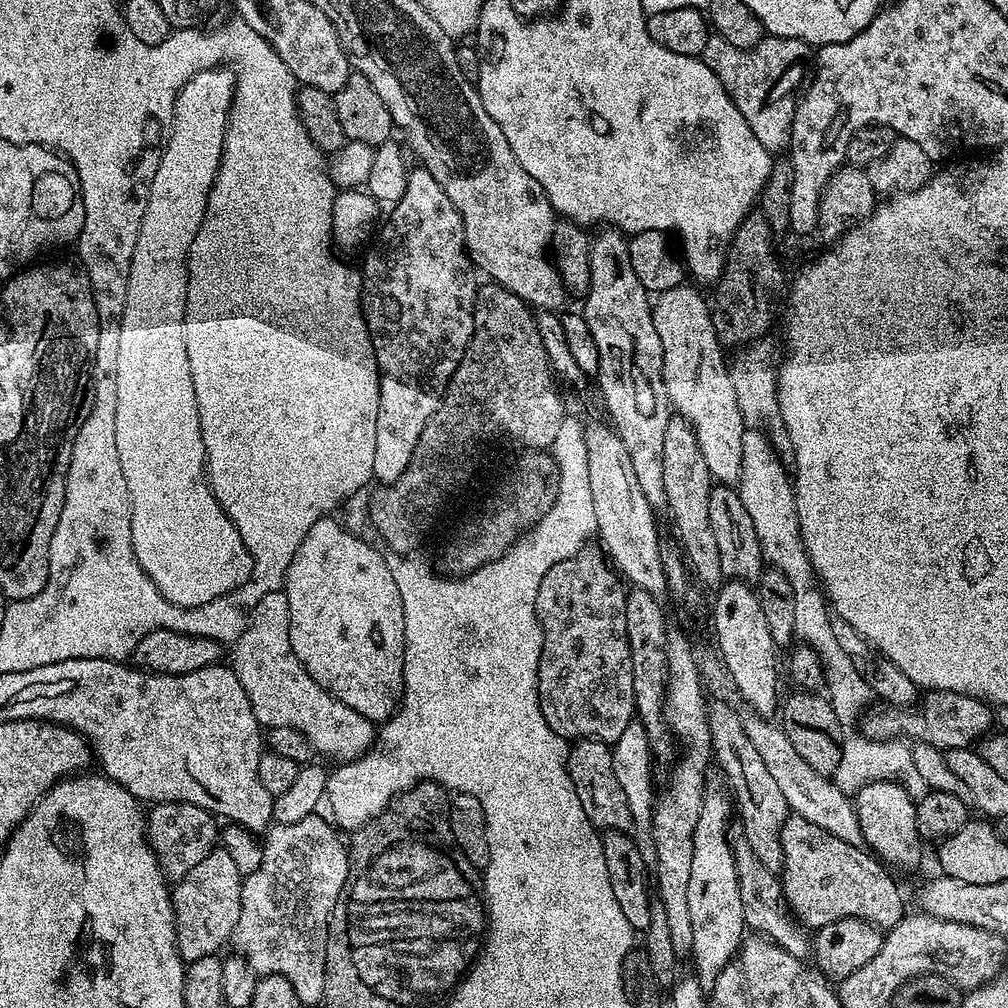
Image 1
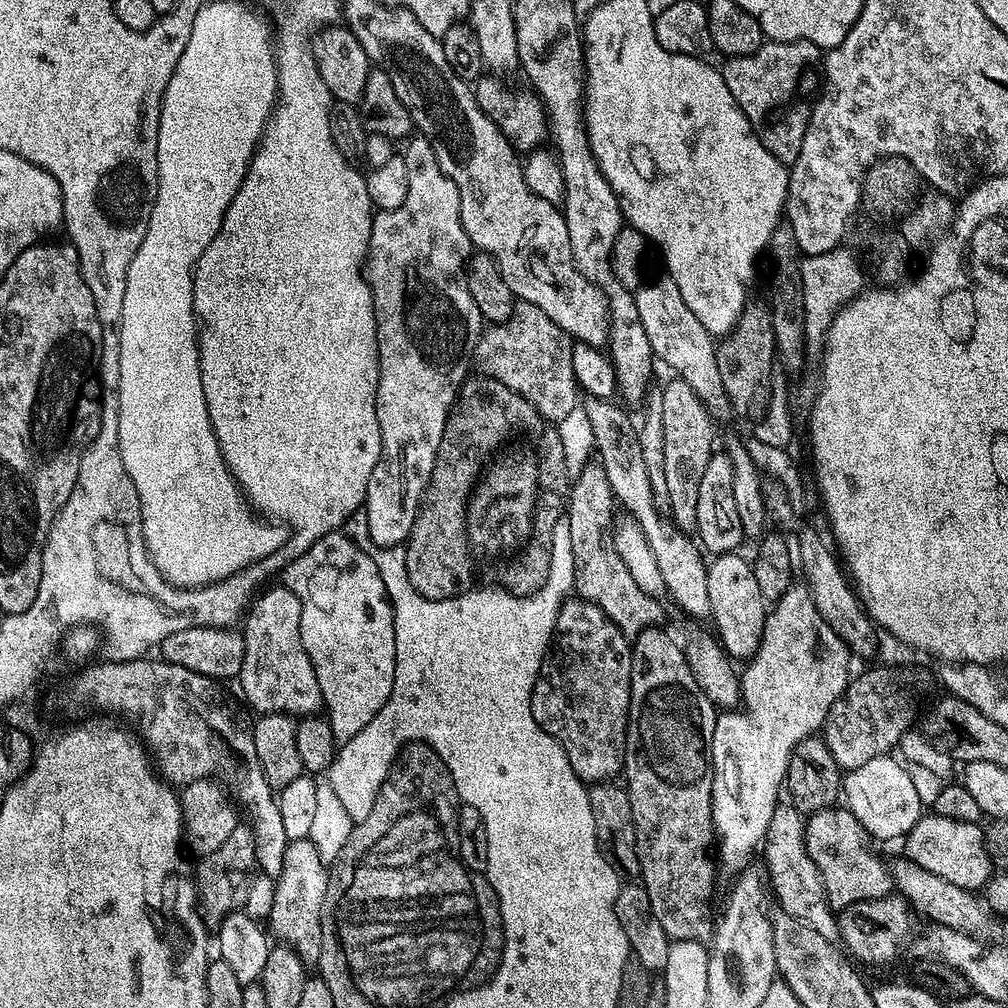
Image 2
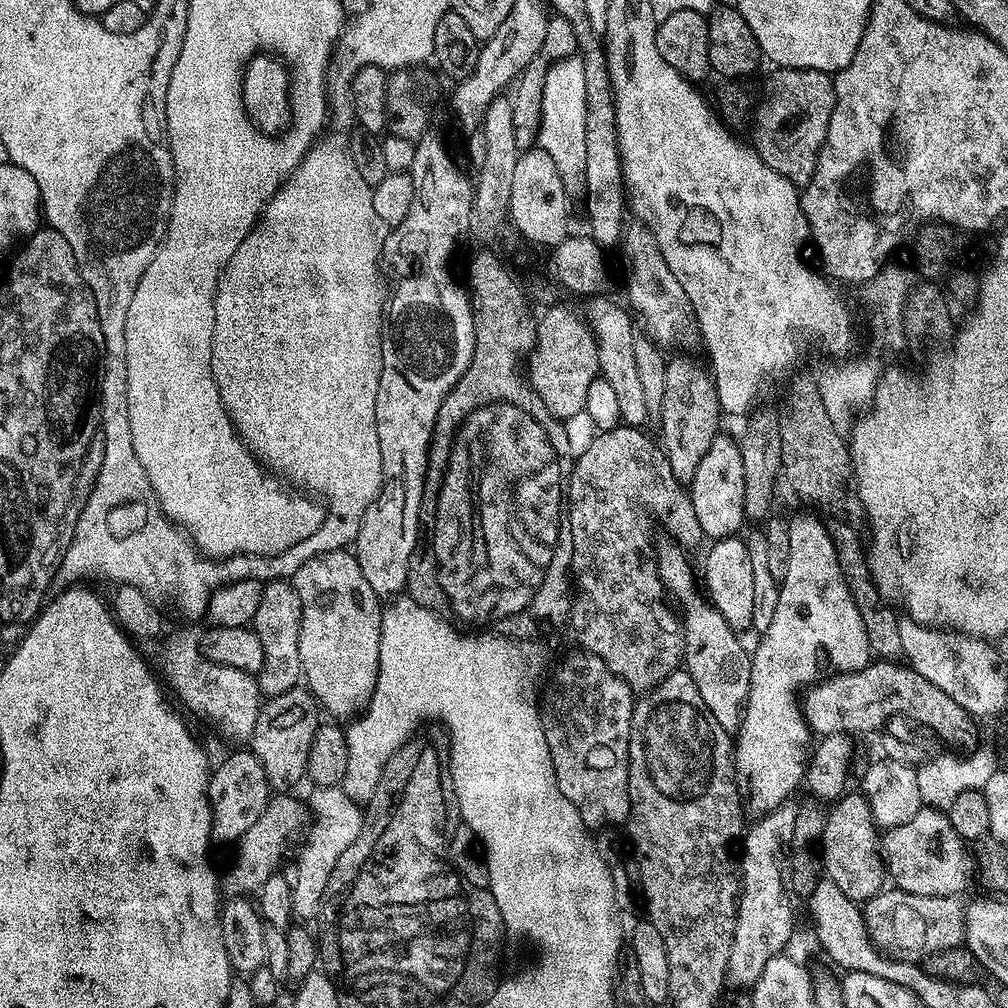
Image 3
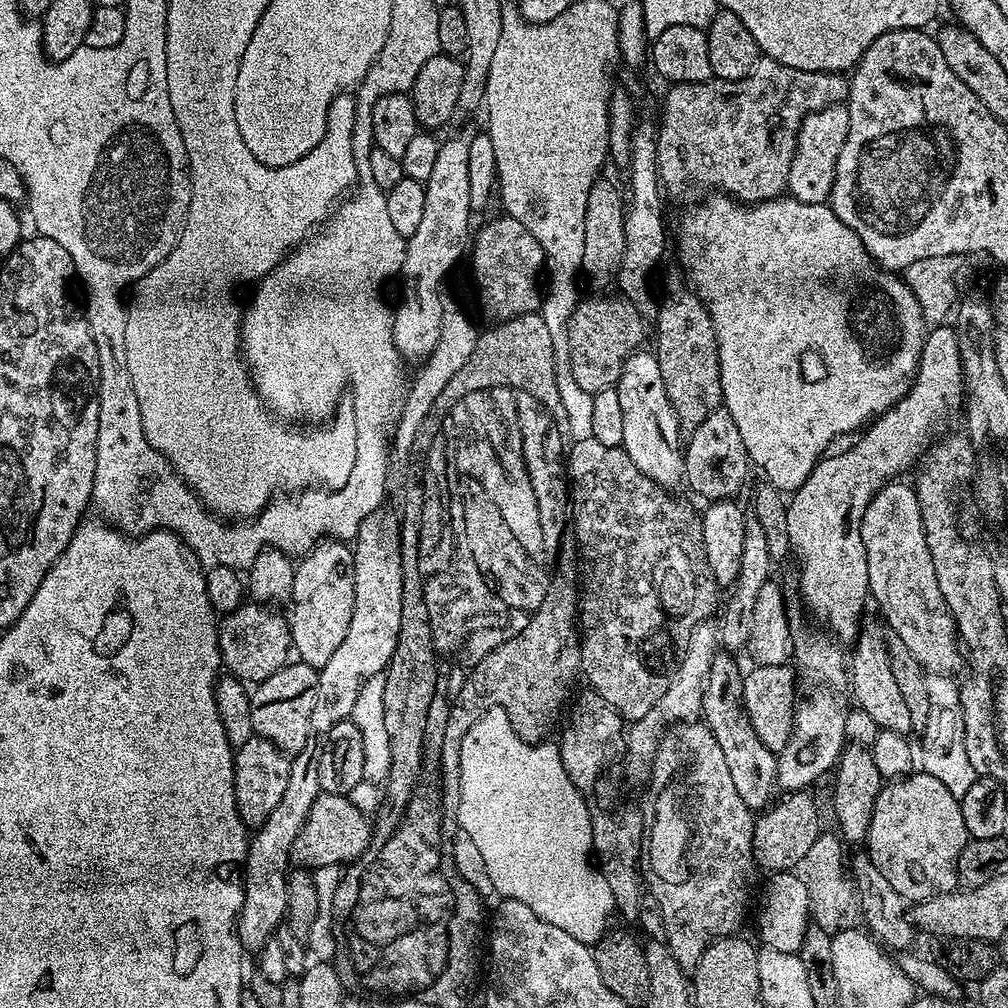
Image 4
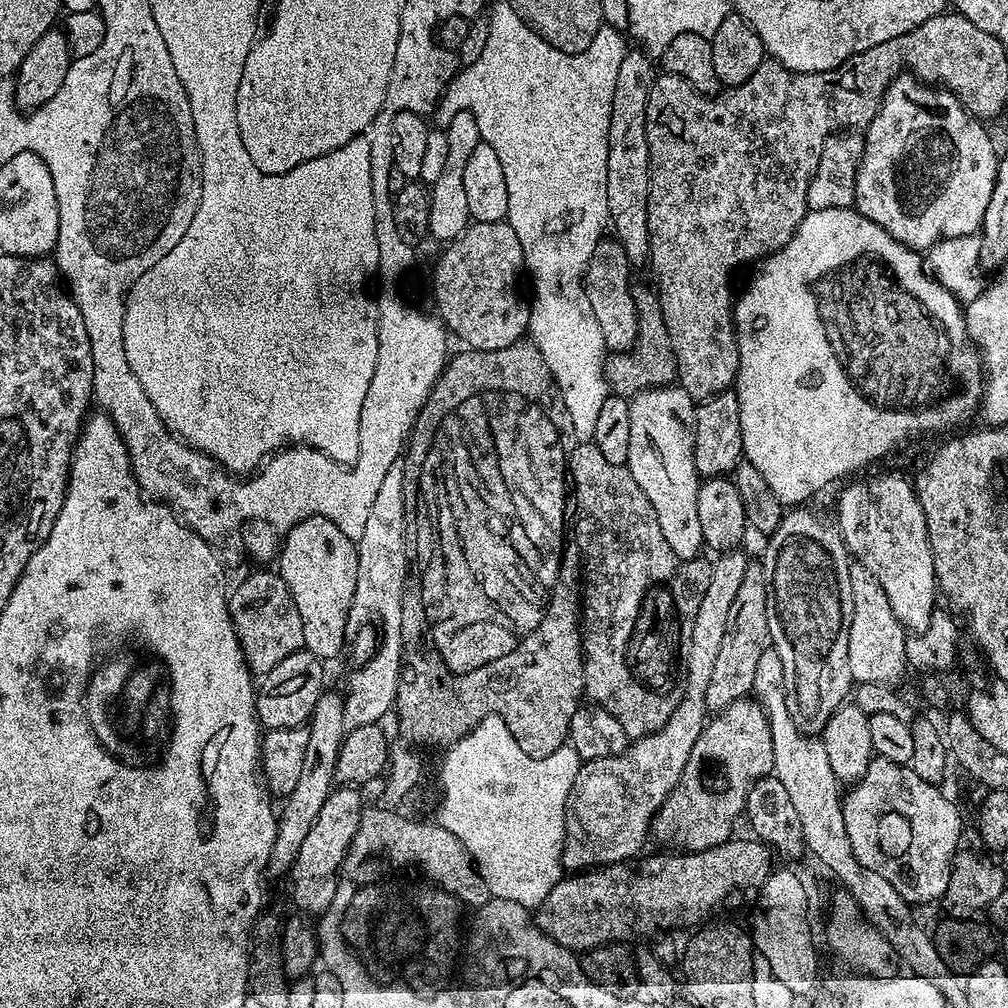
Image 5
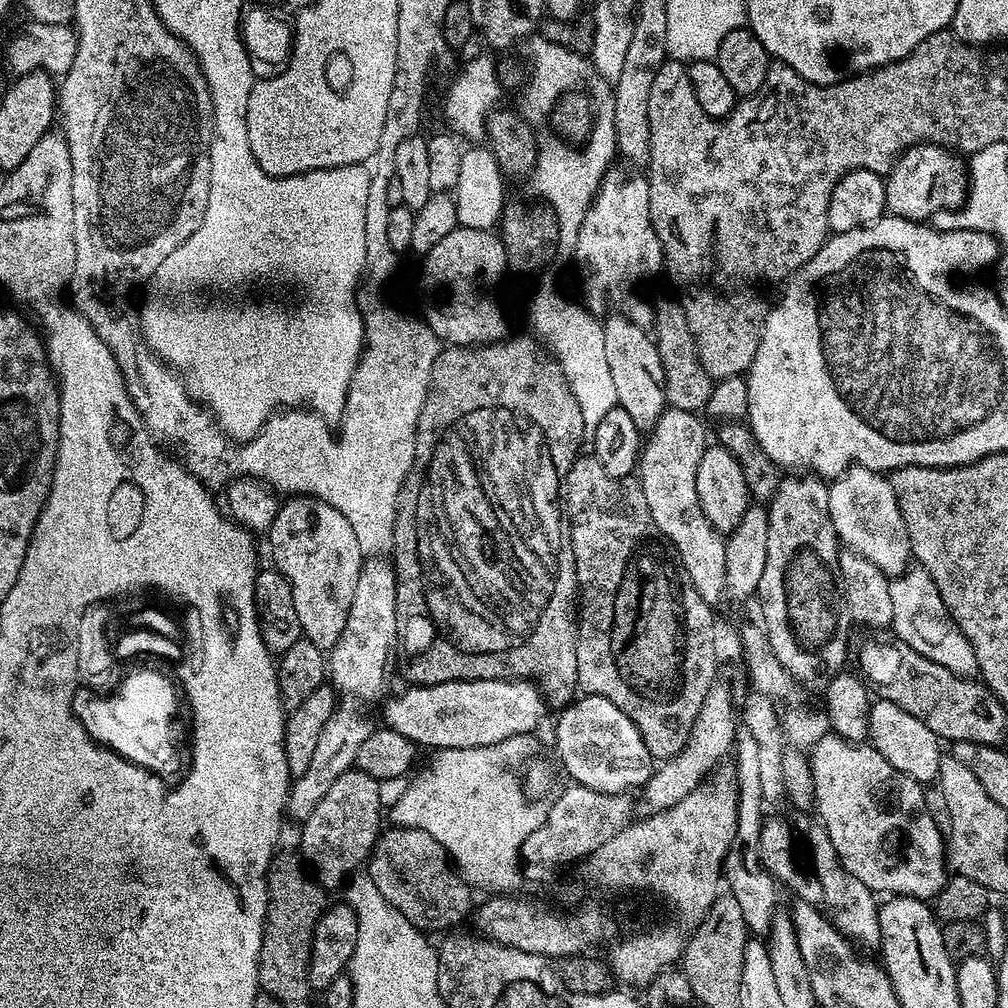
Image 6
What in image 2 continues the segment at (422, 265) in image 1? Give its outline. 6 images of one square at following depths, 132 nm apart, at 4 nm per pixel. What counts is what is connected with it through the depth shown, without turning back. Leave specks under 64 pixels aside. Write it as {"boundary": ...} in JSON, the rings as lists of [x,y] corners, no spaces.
{"boundary":[[[413,135],[404,146],[406,202],[402,202],[398,210],[377,211],[373,215],[366,257],[366,279],[372,287],[380,355],[376,413],[382,446],[380,460],[374,466],[374,474],[370,474],[362,510],[366,514],[370,538],[378,548],[394,548],[408,539],[421,496],[435,468],[447,418],[461,385],[470,375],[476,343],[486,327],[484,315],[478,310],[464,280],[464,265],[474,249],[462,226],[458,186],[454,186],[442,166],[438,166],[438,158],[425,136]]]}

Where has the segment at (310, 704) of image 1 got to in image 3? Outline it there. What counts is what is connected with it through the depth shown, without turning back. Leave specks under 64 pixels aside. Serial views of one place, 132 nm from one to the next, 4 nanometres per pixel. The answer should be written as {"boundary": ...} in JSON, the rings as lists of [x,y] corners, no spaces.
{"boundary":[[[287,579],[270,580],[263,585],[264,593],[256,604],[251,627],[262,642],[262,666],[258,673],[259,690],[265,697],[277,696],[297,687],[302,680],[302,658],[298,654],[298,630],[302,606],[298,594]]]}

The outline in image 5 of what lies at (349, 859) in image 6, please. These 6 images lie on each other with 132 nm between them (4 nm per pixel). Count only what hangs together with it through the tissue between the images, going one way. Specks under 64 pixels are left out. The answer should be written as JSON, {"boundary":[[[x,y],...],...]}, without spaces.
{"boundary":[[[340,786],[329,791],[322,810],[318,810],[318,818],[314,818],[314,826],[310,826],[302,846],[298,846],[298,858],[294,858],[290,869],[292,900],[312,916],[326,911],[336,900],[336,871],[341,871],[344,854],[356,833],[360,813],[366,804],[365,797],[356,792],[359,791],[352,786]]]}

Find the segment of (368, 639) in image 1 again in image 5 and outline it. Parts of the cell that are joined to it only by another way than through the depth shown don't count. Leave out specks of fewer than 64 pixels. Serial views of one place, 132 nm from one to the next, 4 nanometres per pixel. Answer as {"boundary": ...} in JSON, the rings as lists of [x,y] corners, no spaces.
{"boundary":[[[312,516],[286,532],[278,557],[278,571],[302,614],[304,648],[328,662],[346,648],[346,622],[358,582],[356,544],[326,517]]]}

